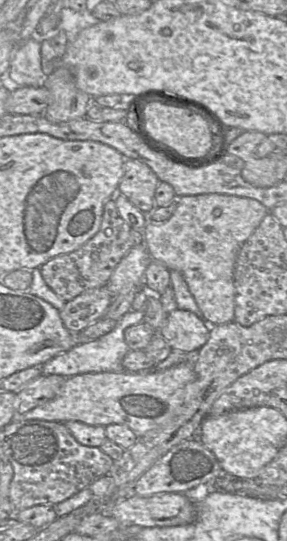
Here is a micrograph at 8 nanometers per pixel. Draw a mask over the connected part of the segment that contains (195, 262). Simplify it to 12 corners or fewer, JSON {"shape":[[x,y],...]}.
{"shape":[[177,197],[143,229],[207,320],[234,321],[238,253],[269,210],[249,197]]}

